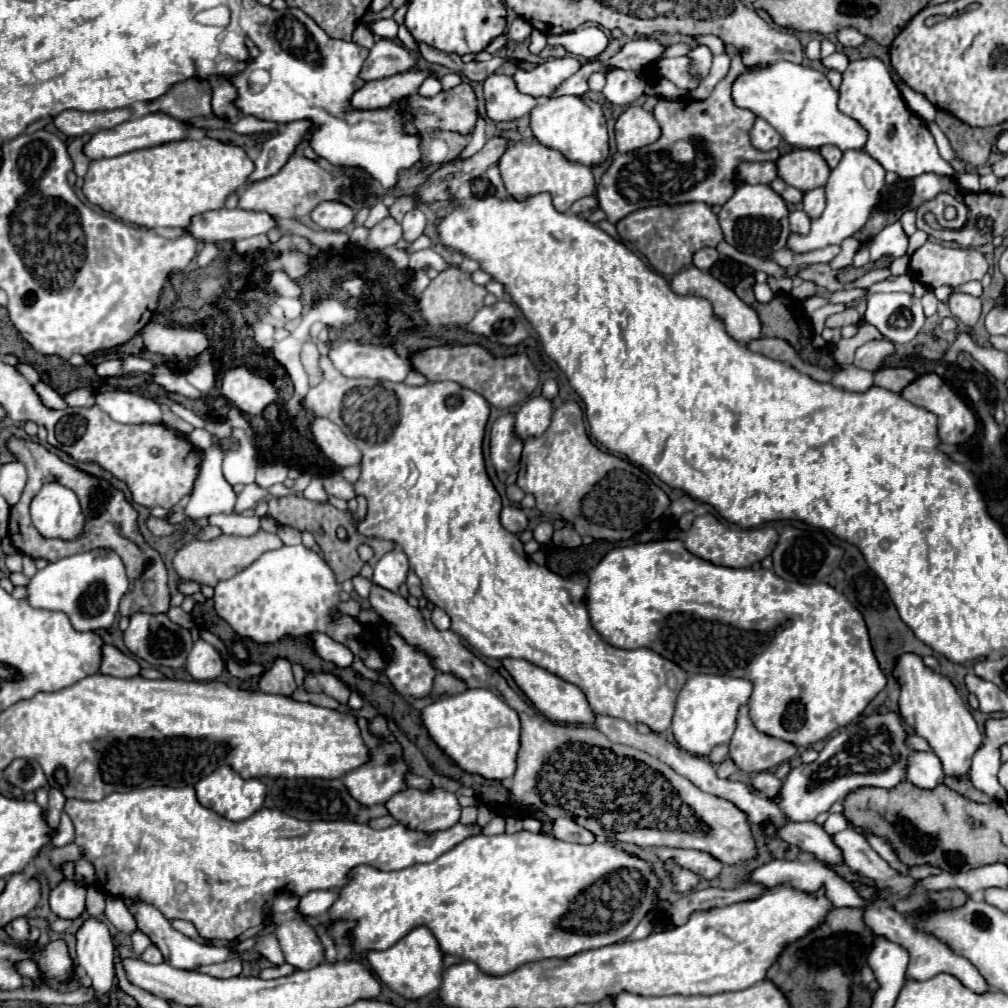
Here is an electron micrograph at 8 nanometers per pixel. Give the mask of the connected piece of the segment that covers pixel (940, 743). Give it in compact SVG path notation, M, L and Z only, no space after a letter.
M906 653L898 659L894 675L902 687L900 715L904 717L904 721L914 729L916 735L920 735L928 741L930 749L942 761L942 771L946 777L952 777L958 781L968 779L972 755L982 747L984 737L978 731L974 717L962 703L960 695L956 693L954 685L950 683L950 679L924 667L922 657L912 655L912 653Z

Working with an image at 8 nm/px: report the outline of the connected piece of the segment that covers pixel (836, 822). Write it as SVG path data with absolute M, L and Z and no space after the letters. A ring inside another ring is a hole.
M832 813L832 815L828 815L828 819L826 819L826 823L822 827L824 827L824 831L828 835L836 835L836 833L840 833L840 831L844 831L848 827L848 821L844 819L842 813Z

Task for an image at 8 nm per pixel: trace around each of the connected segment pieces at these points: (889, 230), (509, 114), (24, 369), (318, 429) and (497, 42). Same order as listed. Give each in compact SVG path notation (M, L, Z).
M892 223L884 227L872 241L870 241L870 261L878 261L884 255L904 257L908 249L908 235L904 233L900 223Z
M490 75L484 81L484 99L486 113L494 121L518 119L538 105L538 99L520 93L514 79L506 75Z
M20 363L20 365L16 365L16 369L18 369L18 373L20 373L20 375L30 383L30 385L36 385L36 383L40 381L40 377L38 377L38 373L36 373L34 367Z
M314 419L312 421L312 433L322 449L322 453L338 467L350 467L350 465L360 465L360 449L346 437L346 433L334 425L328 419Z
M517 17L511 25L508 27L508 31L504 33L504 35L500 35L498 39L494 39L490 45L488 45L488 53L496 53L498 49L502 49L502 47L506 47L510 41L518 41L521 43L530 37L530 33L532 33L532 25L522 19L521 17Z

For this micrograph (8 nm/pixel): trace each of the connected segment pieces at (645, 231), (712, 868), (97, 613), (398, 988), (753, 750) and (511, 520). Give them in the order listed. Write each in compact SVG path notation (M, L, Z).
M688 203L688 205L660 205L646 207L626 215L616 223L616 231L622 241L648 259L648 263L660 275L676 275L682 269L692 265L692 255L702 247L716 247L724 237L718 225L718 217L706 203Z
M656 847L654 849L656 857L666 861L670 857L676 857L678 863L682 867L688 867L690 871L694 871L700 877L712 879L720 873L720 861L714 859L712 855L704 853L704 851L696 851L696 849L670 849L670 847Z
M92 549L48 563L28 581L26 589L26 601L32 607L66 613L76 631L96 631L108 629L114 623L128 579L120 557L112 549Z
M416 927L386 951L370 951L368 963L376 979L408 1001L416 1001L436 991L442 983L442 951L428 927Z
M748 705L738 711L738 725L730 739L730 757L740 771L758 773L768 771L796 753L796 745L760 733L750 717Z
M512 505L502 509L500 521L502 521L502 527L514 535L520 535L528 527L528 519L526 519L524 511L520 507L512 507Z

